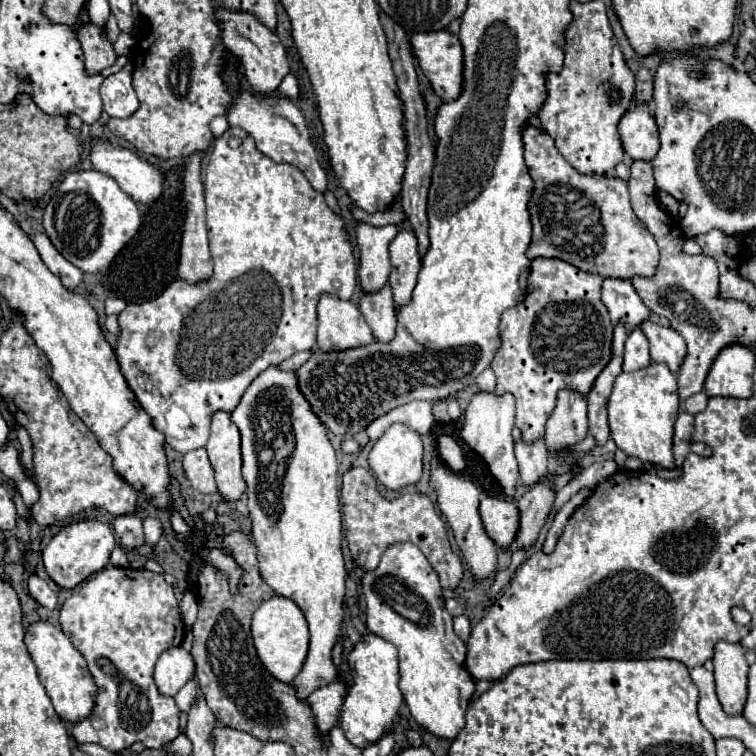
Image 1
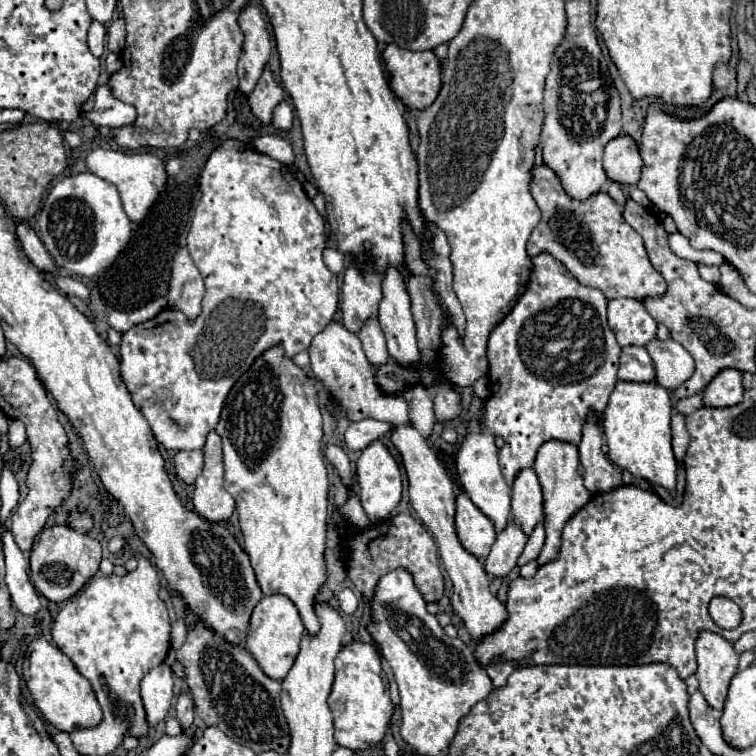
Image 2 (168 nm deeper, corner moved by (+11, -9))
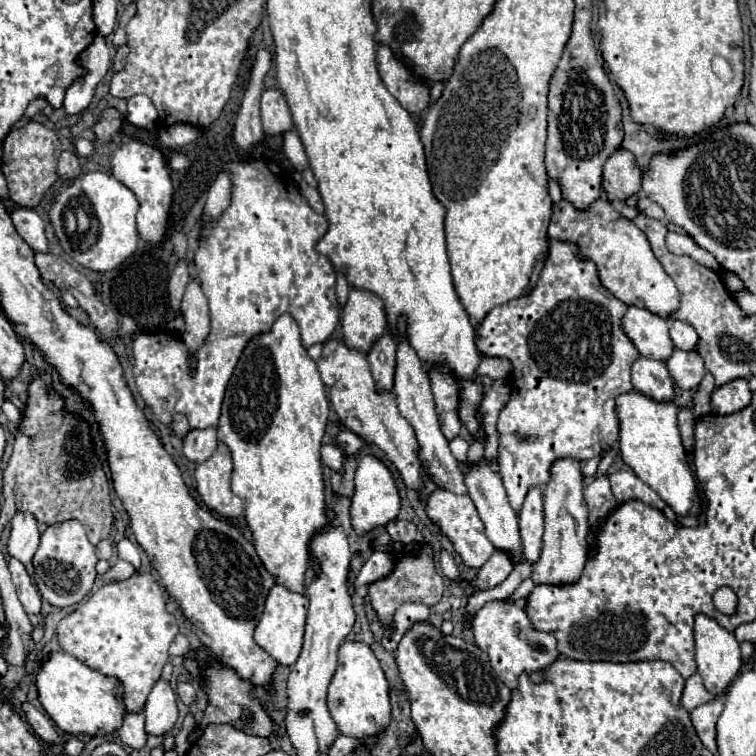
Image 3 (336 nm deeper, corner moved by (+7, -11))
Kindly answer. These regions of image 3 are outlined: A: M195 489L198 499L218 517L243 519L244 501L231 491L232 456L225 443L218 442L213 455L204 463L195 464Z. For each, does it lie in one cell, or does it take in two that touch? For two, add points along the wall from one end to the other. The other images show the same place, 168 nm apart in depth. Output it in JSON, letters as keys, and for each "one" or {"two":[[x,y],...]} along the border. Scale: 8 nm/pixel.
{"A":"one"}

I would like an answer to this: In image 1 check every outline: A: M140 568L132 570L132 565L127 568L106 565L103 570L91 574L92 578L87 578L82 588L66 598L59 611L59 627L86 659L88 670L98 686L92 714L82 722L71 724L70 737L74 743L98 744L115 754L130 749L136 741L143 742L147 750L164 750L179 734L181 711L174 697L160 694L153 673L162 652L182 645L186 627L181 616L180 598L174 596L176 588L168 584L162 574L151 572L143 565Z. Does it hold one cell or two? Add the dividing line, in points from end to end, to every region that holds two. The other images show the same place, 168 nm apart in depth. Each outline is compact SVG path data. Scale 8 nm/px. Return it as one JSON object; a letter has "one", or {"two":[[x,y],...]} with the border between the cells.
{"A":"one"}

